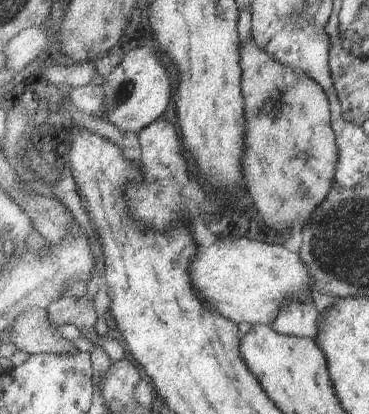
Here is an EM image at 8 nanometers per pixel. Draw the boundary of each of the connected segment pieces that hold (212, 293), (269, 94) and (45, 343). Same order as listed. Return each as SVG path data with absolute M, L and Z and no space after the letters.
M241 236L218 237L210 246L199 246L198 257L191 265L195 290L209 306L233 322L271 325L279 316L283 302L309 302L315 278L302 256L283 246L265 244Z
M251 37L242 40L243 98L247 98L247 146L243 154L243 176L261 210L265 224L274 230L293 227L293 222L305 228L316 210L330 197L334 189L342 151L338 148L330 100L326 92L307 74L281 63L275 56L259 47Z
M33 309L22 314L4 338L29 355L35 353L62 355L77 352L71 341L65 340L56 329L53 329L49 322L49 314L43 309Z

